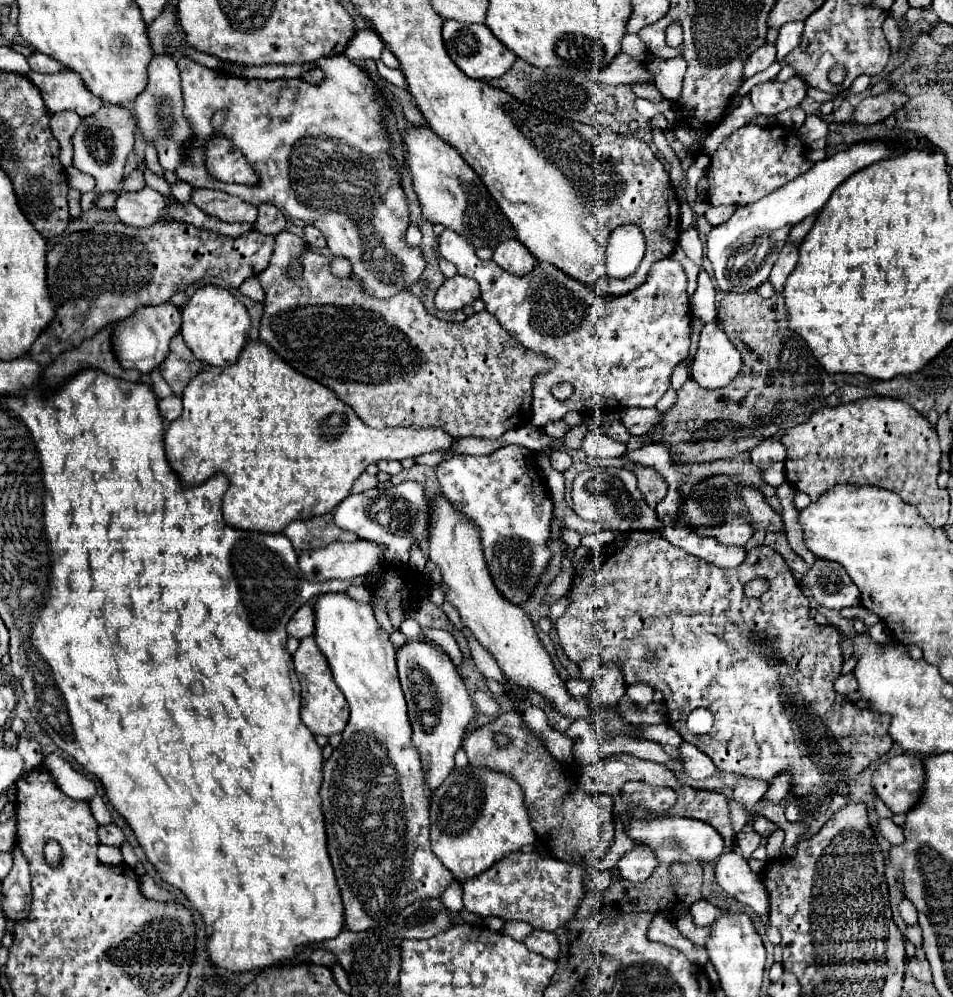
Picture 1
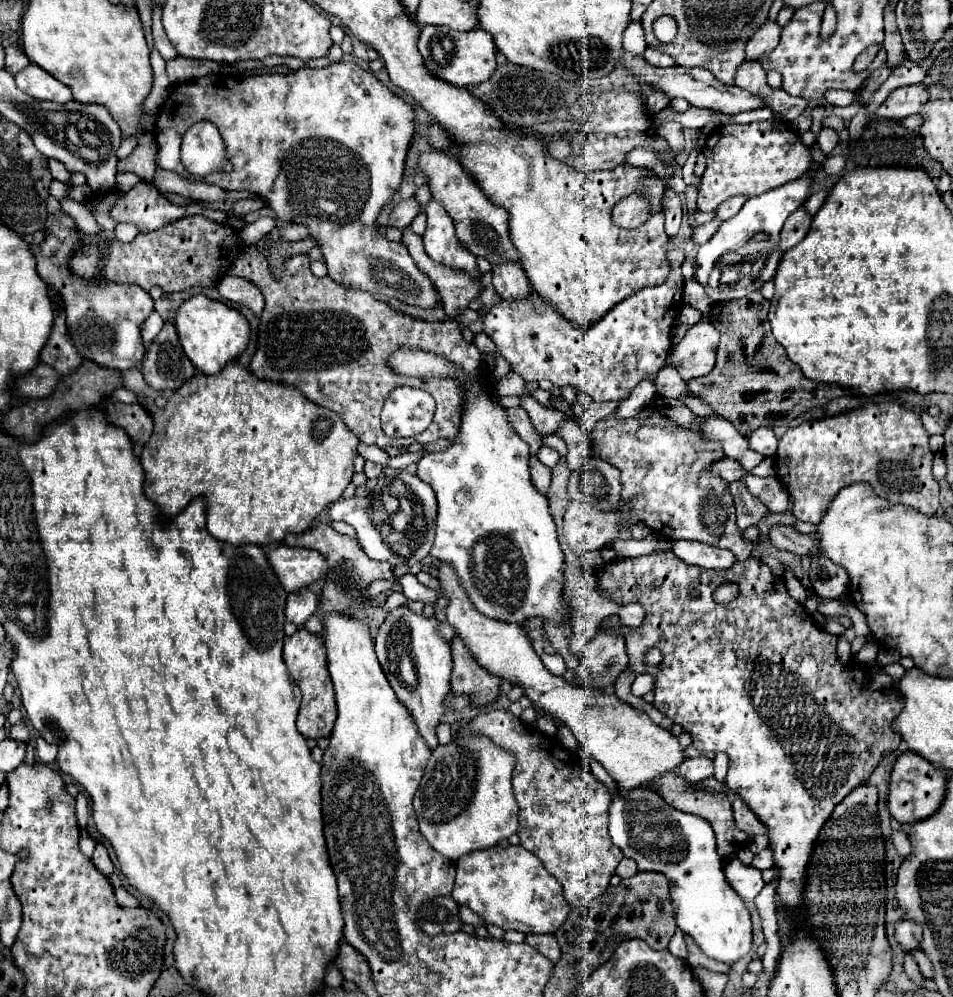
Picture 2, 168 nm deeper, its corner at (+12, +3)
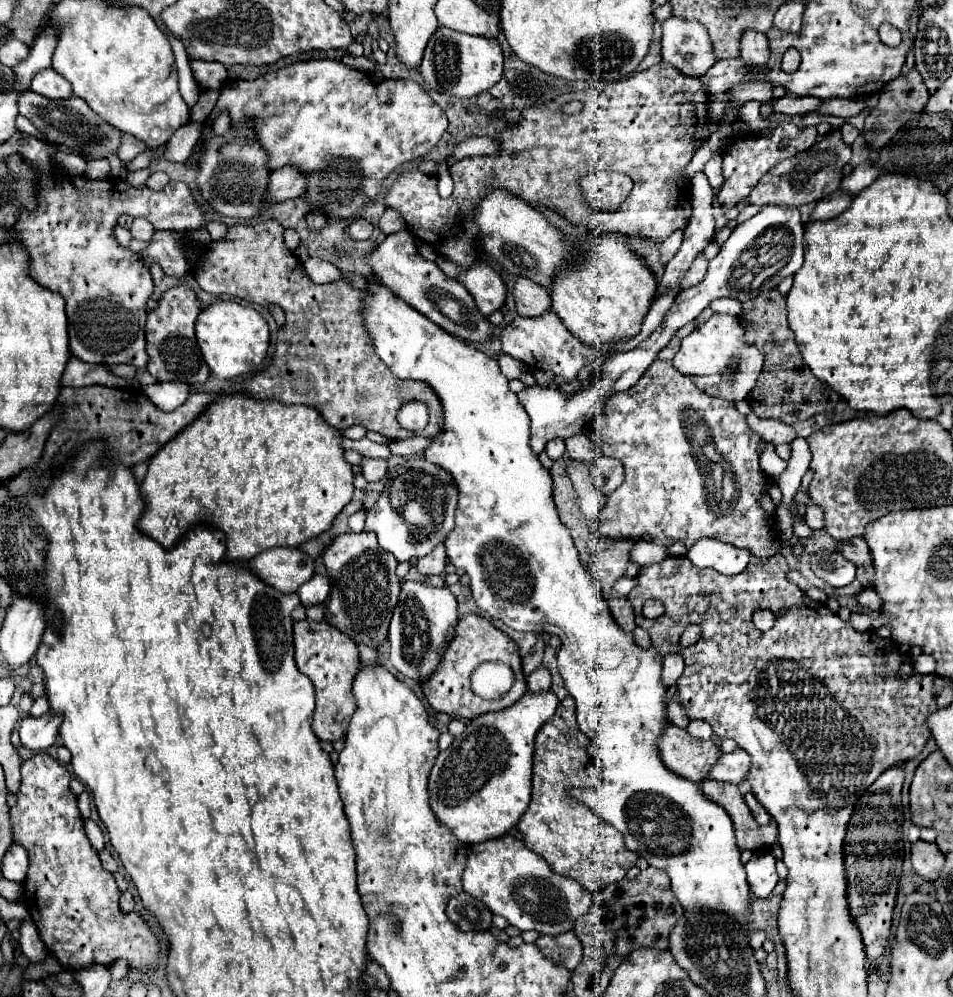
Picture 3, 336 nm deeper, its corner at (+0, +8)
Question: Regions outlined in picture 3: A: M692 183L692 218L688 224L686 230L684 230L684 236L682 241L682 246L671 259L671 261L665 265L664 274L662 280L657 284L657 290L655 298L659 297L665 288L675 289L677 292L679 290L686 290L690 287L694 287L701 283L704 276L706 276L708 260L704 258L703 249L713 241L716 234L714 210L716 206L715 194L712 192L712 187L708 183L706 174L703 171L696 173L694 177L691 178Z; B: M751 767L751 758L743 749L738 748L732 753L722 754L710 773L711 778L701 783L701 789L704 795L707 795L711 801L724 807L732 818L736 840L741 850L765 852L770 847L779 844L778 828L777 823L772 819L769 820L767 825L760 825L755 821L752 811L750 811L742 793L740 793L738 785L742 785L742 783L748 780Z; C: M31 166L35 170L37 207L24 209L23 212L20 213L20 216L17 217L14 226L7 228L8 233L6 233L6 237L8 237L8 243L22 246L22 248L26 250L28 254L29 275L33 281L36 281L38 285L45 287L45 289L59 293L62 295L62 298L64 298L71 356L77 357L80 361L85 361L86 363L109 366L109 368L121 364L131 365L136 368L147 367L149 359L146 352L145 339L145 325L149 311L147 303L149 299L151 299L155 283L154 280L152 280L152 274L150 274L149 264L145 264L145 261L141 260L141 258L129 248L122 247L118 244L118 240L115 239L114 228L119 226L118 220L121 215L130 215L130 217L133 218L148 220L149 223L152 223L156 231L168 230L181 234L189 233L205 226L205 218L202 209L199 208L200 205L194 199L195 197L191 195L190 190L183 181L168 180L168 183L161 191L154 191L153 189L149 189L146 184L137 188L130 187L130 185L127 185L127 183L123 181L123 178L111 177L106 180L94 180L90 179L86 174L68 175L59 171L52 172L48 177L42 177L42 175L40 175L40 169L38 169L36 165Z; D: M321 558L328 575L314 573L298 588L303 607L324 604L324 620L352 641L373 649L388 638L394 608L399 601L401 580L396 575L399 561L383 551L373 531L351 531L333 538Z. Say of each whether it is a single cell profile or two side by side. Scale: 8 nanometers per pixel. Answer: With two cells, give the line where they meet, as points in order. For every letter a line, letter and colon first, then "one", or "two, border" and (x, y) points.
A: two, border (702, 252), (694, 258), (682, 274), (679, 281), (680, 289)
B: two, border (710, 778), (731, 782), (737, 786)
C: one
D: two, border (327, 575), (330, 588), (323, 603)

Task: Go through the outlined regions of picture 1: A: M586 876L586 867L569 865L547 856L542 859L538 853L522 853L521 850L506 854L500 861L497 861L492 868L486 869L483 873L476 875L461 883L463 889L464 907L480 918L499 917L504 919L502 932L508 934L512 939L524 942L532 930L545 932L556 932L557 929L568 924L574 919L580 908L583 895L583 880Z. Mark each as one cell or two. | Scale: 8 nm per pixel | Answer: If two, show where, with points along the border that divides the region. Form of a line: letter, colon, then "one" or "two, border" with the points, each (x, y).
A: two, border (504, 922), (507, 920), (525, 921), (532, 929)

